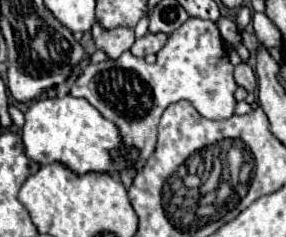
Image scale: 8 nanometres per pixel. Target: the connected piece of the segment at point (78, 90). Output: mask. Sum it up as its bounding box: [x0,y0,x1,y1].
[70,17,236,169]

